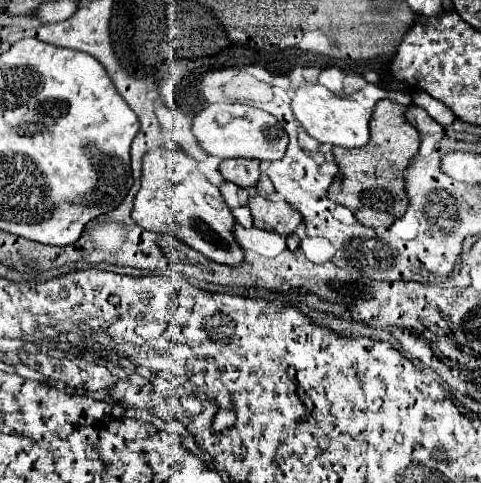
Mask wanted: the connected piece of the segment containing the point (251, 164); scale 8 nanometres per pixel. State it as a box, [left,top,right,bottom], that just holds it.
[219,159,259,187]

